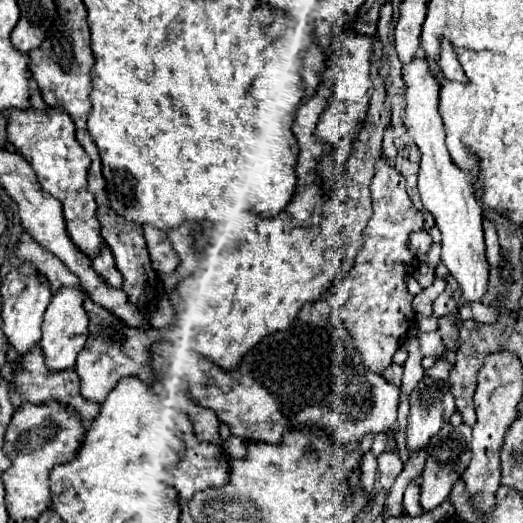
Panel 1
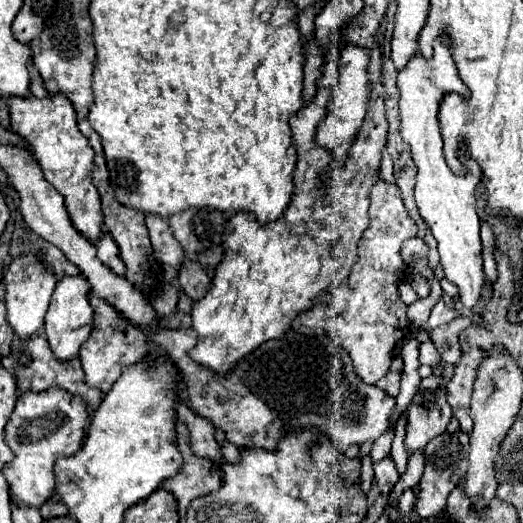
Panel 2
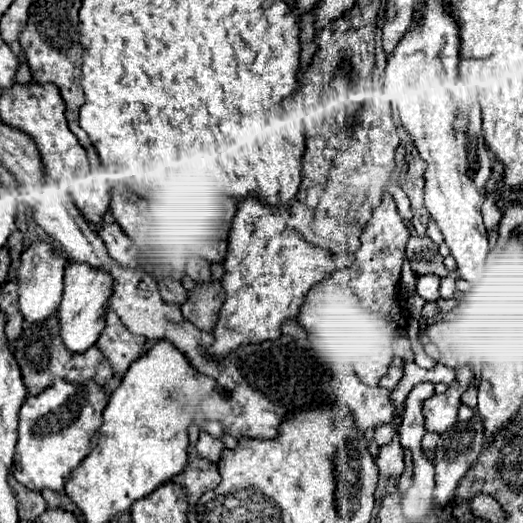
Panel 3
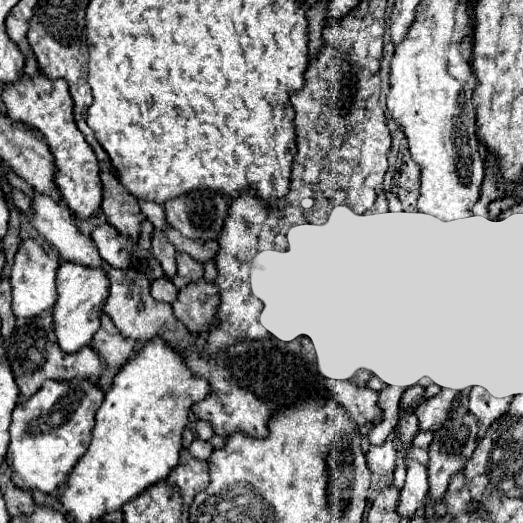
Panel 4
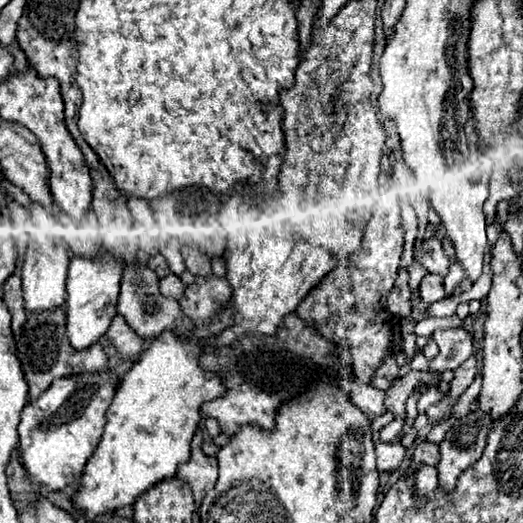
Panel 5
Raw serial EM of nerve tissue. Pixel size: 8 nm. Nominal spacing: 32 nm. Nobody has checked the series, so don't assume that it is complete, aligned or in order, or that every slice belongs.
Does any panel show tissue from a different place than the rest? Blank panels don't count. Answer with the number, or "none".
none

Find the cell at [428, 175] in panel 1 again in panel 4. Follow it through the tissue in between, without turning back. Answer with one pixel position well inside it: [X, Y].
[432, 87]

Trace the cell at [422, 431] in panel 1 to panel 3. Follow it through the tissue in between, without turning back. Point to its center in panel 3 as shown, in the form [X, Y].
[440, 412]

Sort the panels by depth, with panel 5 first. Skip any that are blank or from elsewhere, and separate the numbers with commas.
5, 4, 3, 2, 1

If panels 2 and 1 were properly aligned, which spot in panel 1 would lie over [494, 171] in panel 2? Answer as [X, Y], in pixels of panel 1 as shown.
[497, 162]

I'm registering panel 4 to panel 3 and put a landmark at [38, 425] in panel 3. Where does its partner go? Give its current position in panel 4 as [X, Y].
[30, 427]

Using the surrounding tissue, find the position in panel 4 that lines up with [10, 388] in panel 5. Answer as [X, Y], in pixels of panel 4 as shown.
[1, 390]

